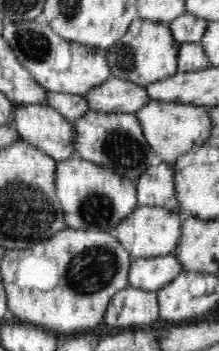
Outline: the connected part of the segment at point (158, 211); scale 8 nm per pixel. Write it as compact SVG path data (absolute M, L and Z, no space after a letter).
M136 207L134 212L119 221L113 234L132 258L149 259L174 253L179 233L182 232L182 222L179 213L162 207Z

